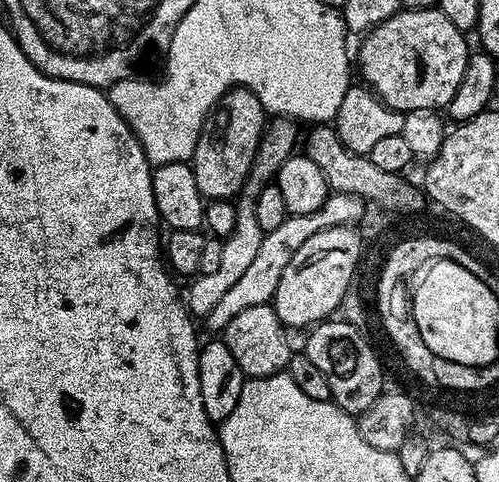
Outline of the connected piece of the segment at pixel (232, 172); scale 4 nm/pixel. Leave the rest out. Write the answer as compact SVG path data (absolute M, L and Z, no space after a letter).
M233 88L219 98L201 127L191 161L195 182L206 201L233 200L236 192L240 193L244 189L266 123L265 108L251 89Z

